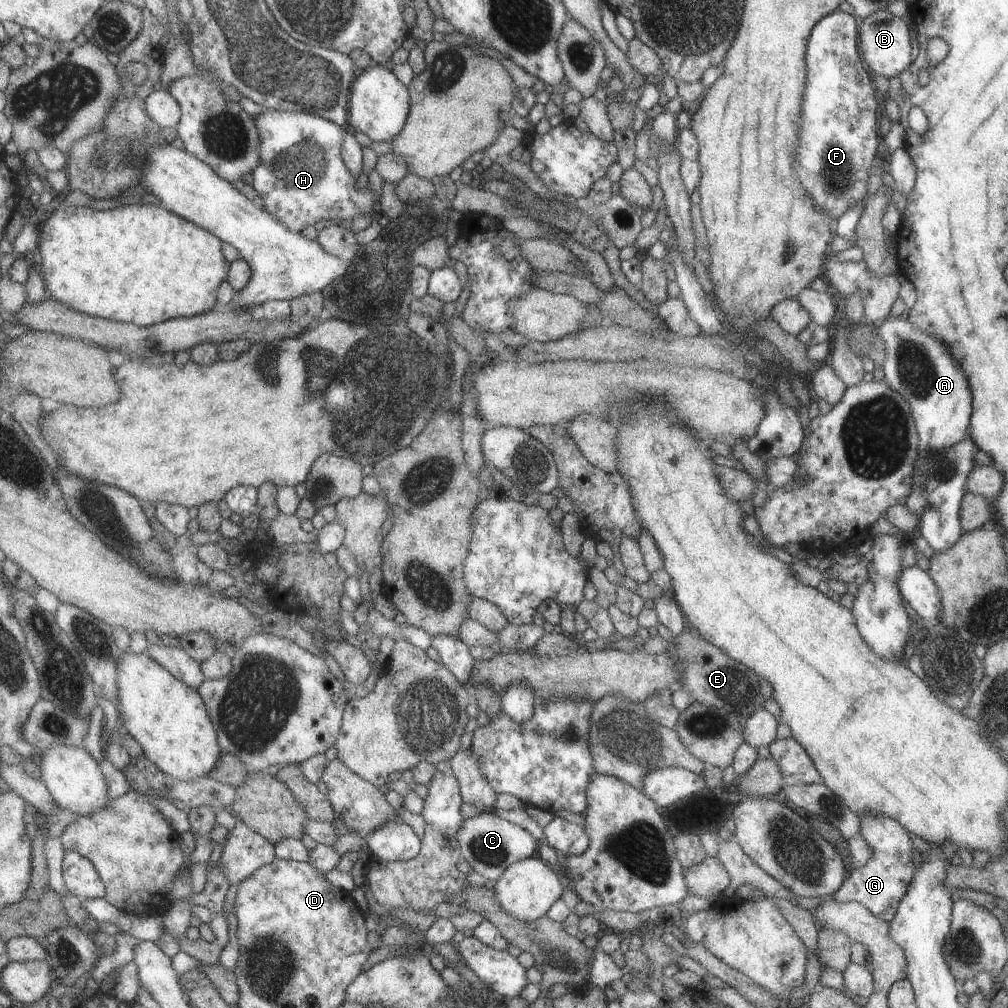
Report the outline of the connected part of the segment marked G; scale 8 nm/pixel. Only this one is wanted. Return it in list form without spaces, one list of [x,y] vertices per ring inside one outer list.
[[[863,811],[860,814],[860,834],[865,838],[872,855],[863,866],[848,872],[847,878],[839,885],[832,897],[839,902],[855,901],[865,906],[873,916],[889,923],[895,916],[900,898],[905,894],[909,881],[913,878],[915,862],[911,849],[913,845],[907,831],[892,818]]]

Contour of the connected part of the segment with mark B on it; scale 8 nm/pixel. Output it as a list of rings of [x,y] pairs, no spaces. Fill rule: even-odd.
[[[883,10],[868,14],[862,19],[857,18],[857,23],[858,50],[871,74],[887,76],[890,79],[910,65],[911,44],[909,43],[909,31],[907,23],[902,17],[894,16]]]

